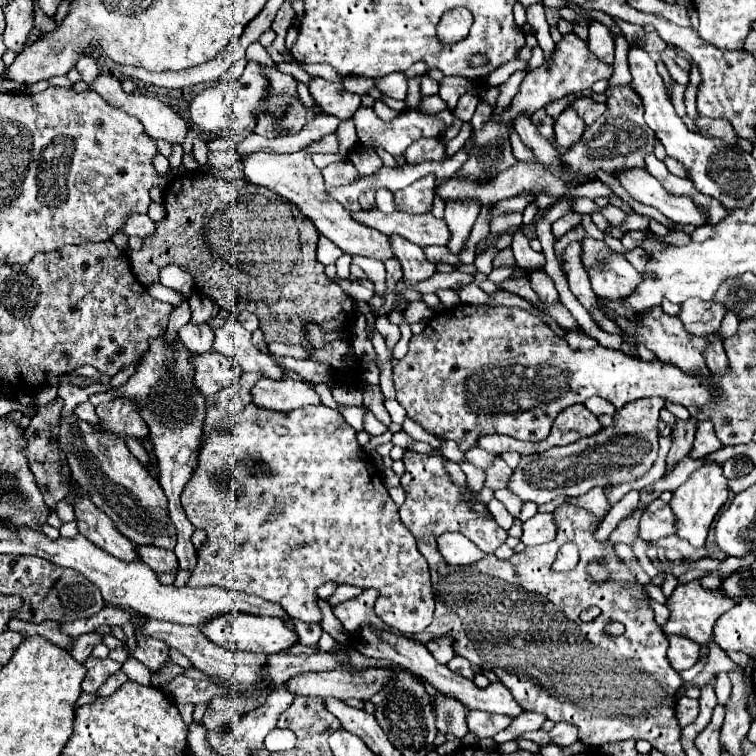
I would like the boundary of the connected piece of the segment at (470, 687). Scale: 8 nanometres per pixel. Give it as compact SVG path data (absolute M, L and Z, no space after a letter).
M362 627L362 633L356 639L354 647L366 657L388 659L388 661L394 661L394 663L406 667L408 671L412 671L414 675L418 675L426 683L430 683L438 693L458 699L468 709L480 709L480 711L488 711L488 713L502 713L502 715L508 715L508 717L518 717L524 711L520 707L520 703L514 703L514 697L510 695L510 689L506 689L500 681L498 683L490 683L488 687L480 689L480 687L474 685L472 679L466 679L466 677L450 671L446 665L438 663L432 657L432 653L426 649L426 645L422 645L422 643L418 643L414 639L408 639L404 635L394 635L394 633L388 633L388 631L370 631L368 627Z

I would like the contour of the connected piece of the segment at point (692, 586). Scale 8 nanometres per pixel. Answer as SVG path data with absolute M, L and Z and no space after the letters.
M690 581L690 583L680 583L674 593L668 597L666 601L666 607L670 611L670 617L662 627L662 631L666 635L680 635L680 637L688 637L696 643L706 643L710 633L712 633L712 627L714 623L718 621L720 615L724 615L730 607L734 605L734 601L730 597L726 597L720 589L716 591L708 591L708 589L702 589L700 581Z

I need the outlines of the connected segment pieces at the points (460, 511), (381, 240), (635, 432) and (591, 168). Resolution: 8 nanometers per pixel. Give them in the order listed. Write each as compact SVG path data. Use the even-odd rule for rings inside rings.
M406 451L404 465L406 465L406 473L404 473L402 483L404 483L404 491L406 491L406 503L400 507L400 519L408 527L408 531L416 537L418 551L422 551L422 555L426 559L440 557L440 553L436 549L436 537L438 537L438 533L446 533L446 531L458 531L458 533L466 535L470 541L480 545L480 549L484 549L484 551L494 551L496 547L500 547L506 541L508 533L502 527L498 527L496 521L476 515L466 505L468 497L462 495L462 487L454 485L448 479L442 453L420 455L414 451Z
M298 151L298 153L290 153L290 155L266 155L264 152L256 152L246 155L238 166L242 169L247 181L262 185L266 189L272 189L274 193L278 193L284 199L288 199L290 203L294 203L316 225L316 229L324 237L334 241L344 253L364 255L364 257L372 257L378 261L396 257L388 235L356 223L338 201L332 201L324 195L324 179L322 179L322 173L318 171L318 167L312 163L310 153Z
M658 397L636 399L634 403L618 409L616 423L602 429L598 435L564 447L552 447L540 455L522 457L518 467L512 471L508 489L522 501L534 501L540 505L552 501L558 495L578 497L592 487L638 481L658 457L658 413L662 407L664 399ZM604 449L608 453L608 463L604 463Z
M630 83L608 87L604 93L606 111L590 127L586 127L580 143L576 143L562 155L562 159L566 159L566 167L570 167L570 171L586 171L586 175L596 175L598 171L604 171L610 177L614 177L616 171L646 169L644 157L648 153L654 153L656 135L654 131L650 131L650 127L646 127L642 97L636 95Z

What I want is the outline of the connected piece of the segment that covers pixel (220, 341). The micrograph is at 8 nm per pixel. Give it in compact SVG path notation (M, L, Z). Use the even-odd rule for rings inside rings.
M226 321L222 327L214 329L216 339L212 349L236 361L242 371L262 373L268 379L288 379L284 369L266 353L254 349L252 333L246 331L238 321Z

